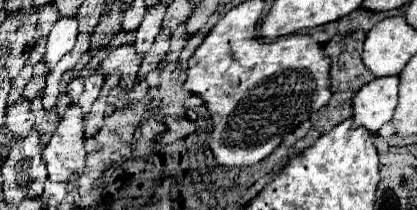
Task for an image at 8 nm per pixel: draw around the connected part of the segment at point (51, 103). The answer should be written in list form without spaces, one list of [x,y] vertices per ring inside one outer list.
[[[74,50],[68,52],[58,62],[56,68],[52,72],[48,72],[46,88],[44,88],[44,96],[42,96],[42,106],[46,112],[54,110],[59,116],[62,116],[72,104],[70,98],[66,96],[66,90],[68,84],[76,78],[72,76],[72,73],[80,71],[71,68],[84,68],[90,59],[88,52],[74,54],[76,54]]]

